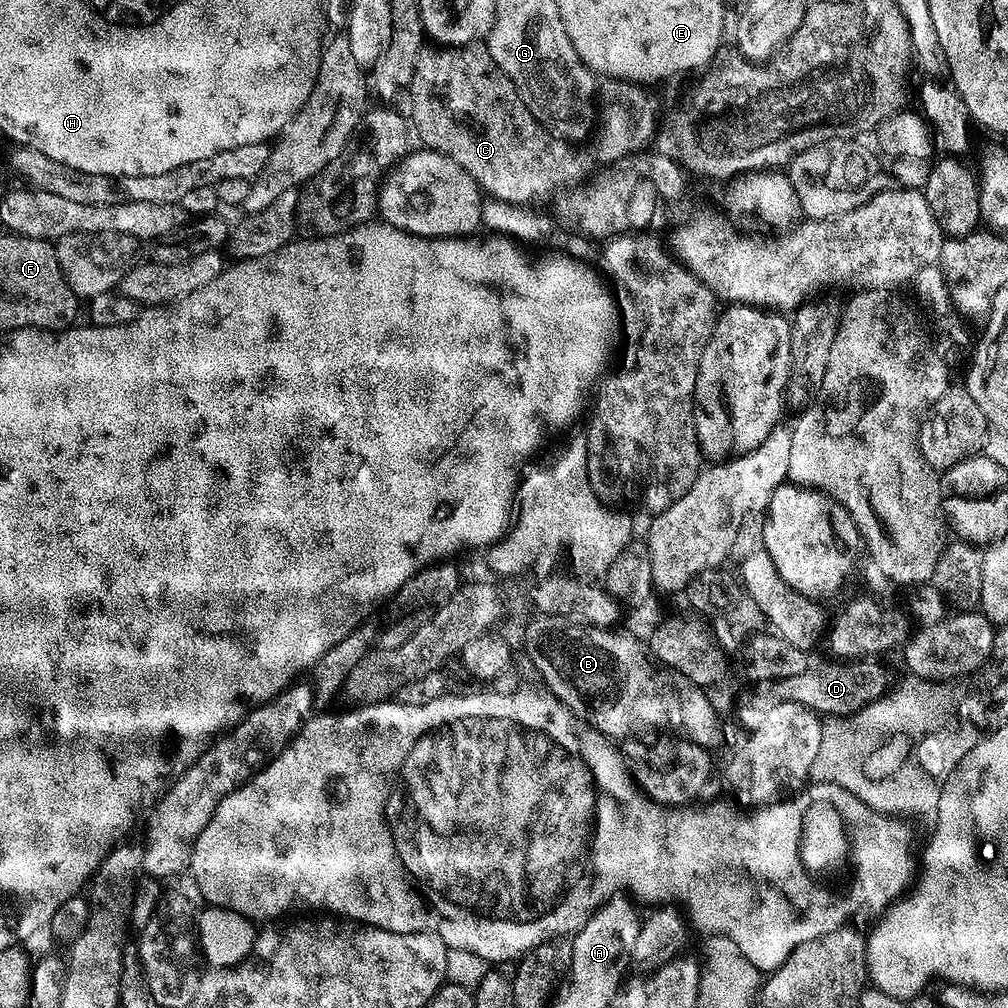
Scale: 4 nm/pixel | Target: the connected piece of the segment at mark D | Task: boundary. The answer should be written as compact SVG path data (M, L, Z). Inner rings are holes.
M831 661L809 665L801 674L790 675L777 681L777 699L804 704L824 716L844 716L864 708L889 689L888 672L882 665L872 664L876 662Z

